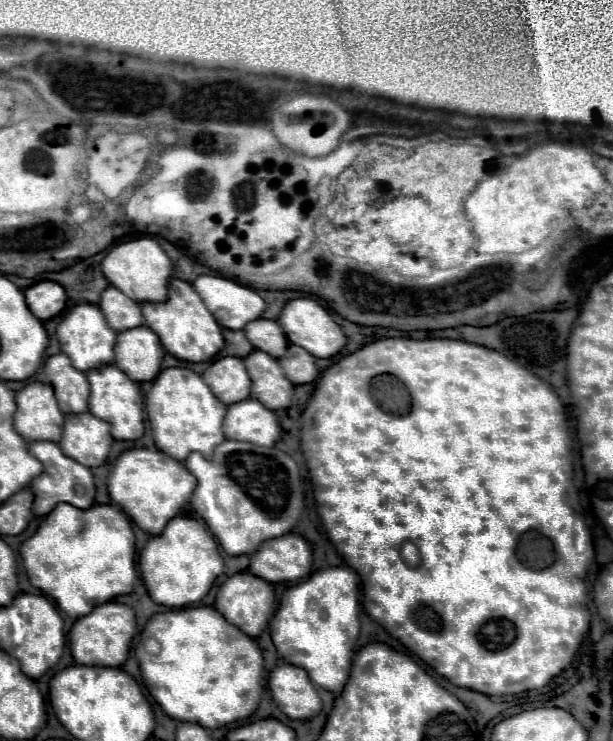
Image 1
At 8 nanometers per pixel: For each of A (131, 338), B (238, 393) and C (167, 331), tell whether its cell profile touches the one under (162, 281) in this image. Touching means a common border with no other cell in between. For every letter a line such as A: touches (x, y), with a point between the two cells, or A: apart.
A: apart
B: apart
C: touches (167, 294)

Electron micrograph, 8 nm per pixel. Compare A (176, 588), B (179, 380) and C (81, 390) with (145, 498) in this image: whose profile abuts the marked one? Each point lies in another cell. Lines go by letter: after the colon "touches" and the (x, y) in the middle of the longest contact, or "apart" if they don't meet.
A: touches (165, 526)
B: touches (169, 456)
C: apart

